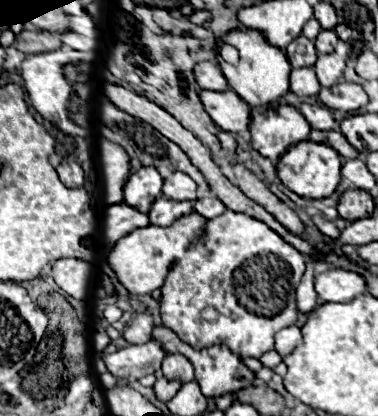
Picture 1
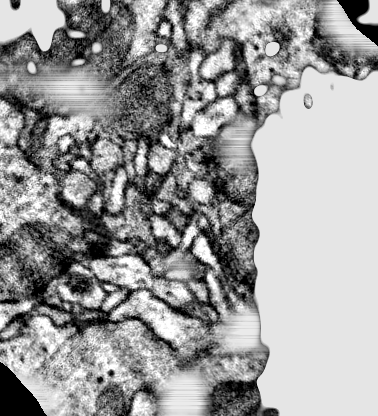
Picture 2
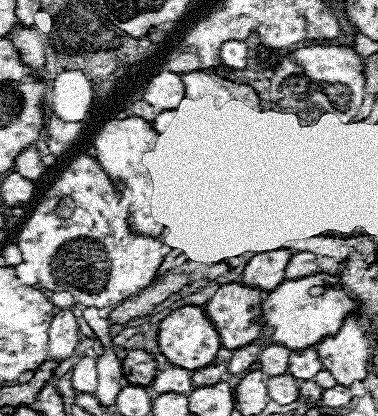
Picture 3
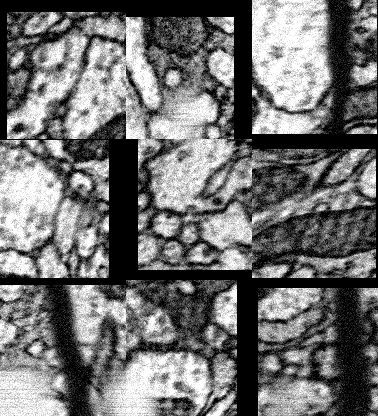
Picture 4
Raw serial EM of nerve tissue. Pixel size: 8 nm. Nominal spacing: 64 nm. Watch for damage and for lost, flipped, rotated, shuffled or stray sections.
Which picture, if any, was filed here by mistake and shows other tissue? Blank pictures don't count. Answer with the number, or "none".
2

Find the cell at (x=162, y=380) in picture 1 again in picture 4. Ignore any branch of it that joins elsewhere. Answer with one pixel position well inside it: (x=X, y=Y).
(x=132, y=129)

